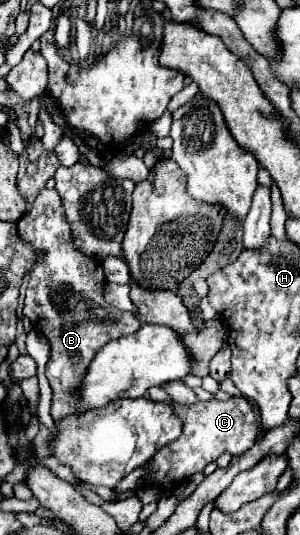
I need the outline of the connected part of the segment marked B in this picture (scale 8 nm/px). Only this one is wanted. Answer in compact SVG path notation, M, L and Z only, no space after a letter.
M43 188L39 192L29 214L19 220L19 236L23 242L33 246L37 256L35 266L29 270L23 314L33 322L33 328L49 340L51 358L47 362L45 376L53 388L51 416L53 420L61 420L69 414L83 412L83 408L77 408L73 388L83 380L93 354L109 340L137 332L141 322L131 312L109 310L109 304L103 300L103 268L97 260L73 246L71 228L55 190Z

